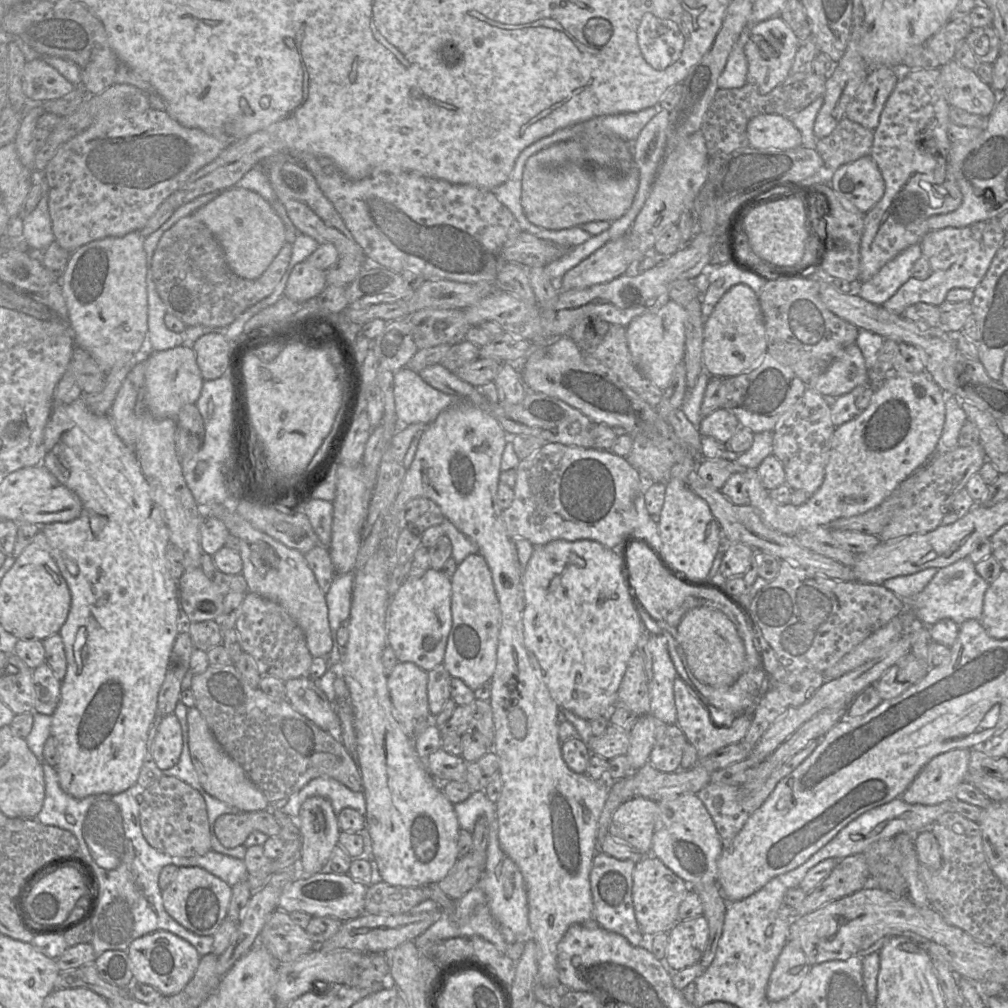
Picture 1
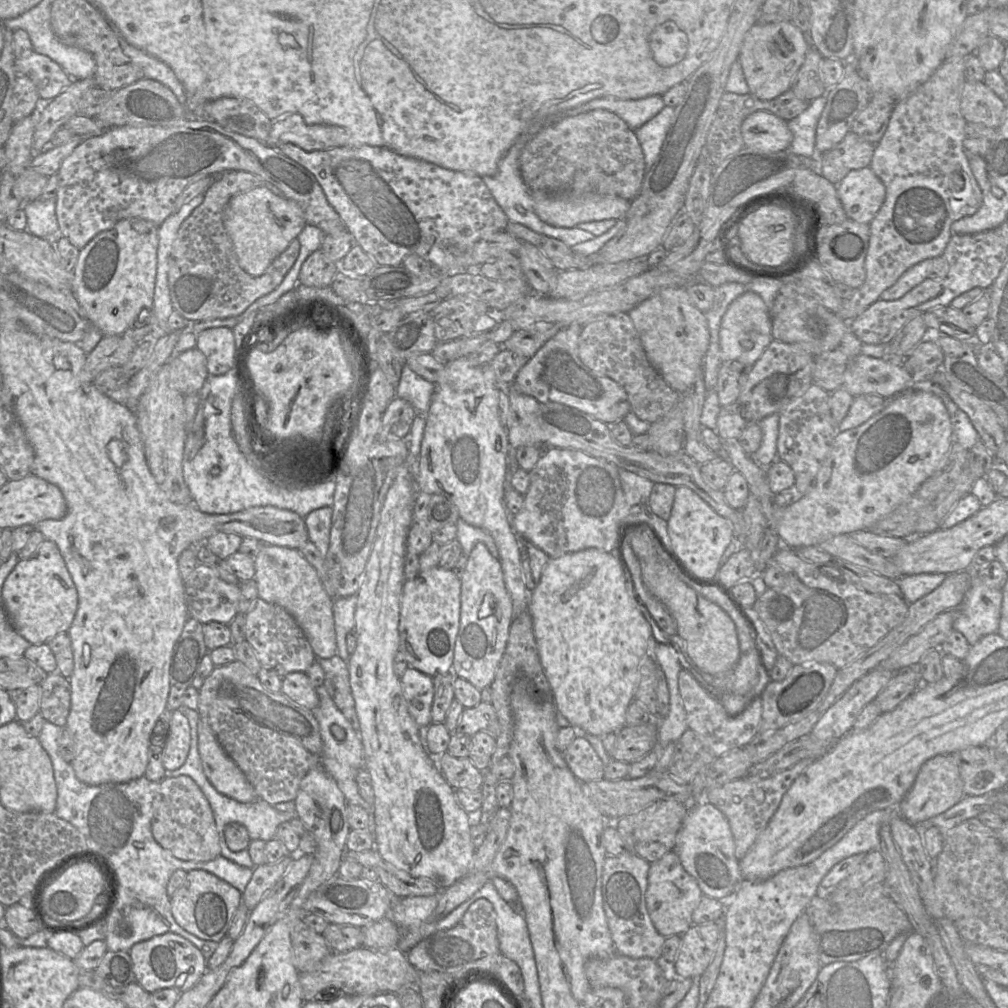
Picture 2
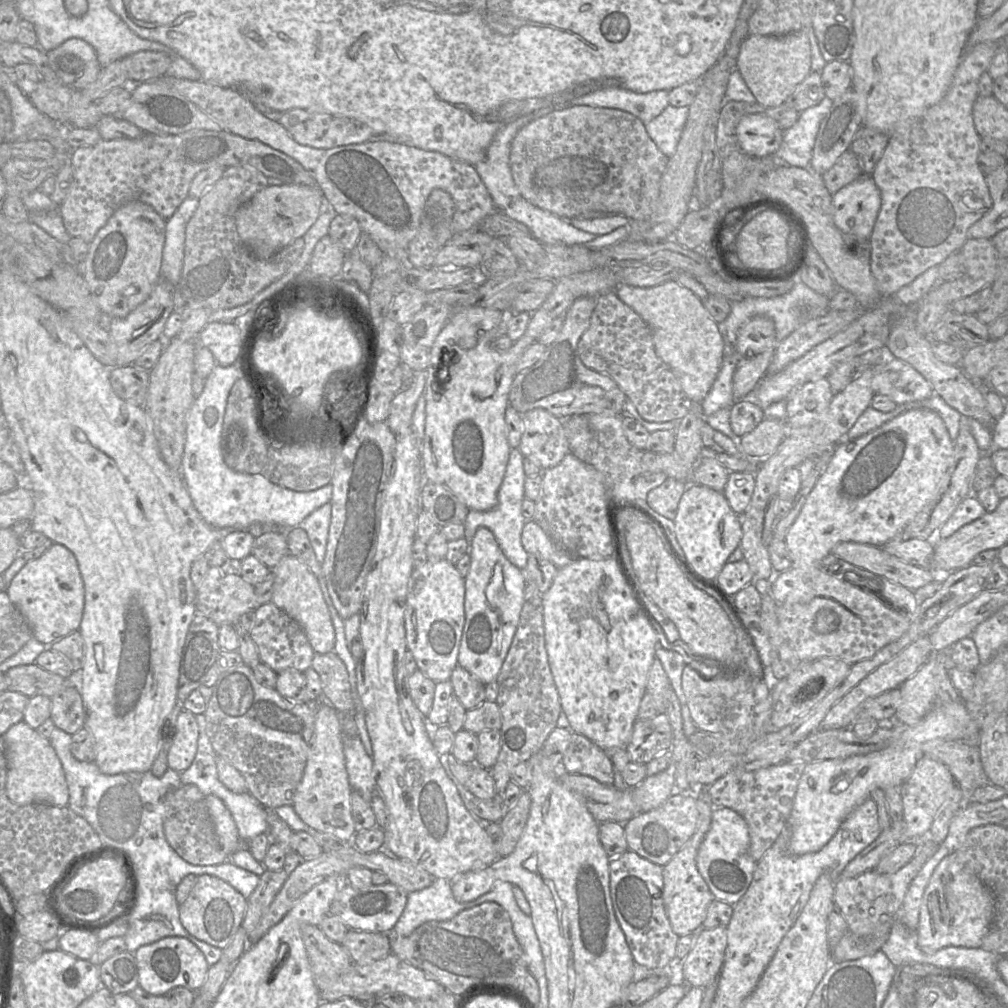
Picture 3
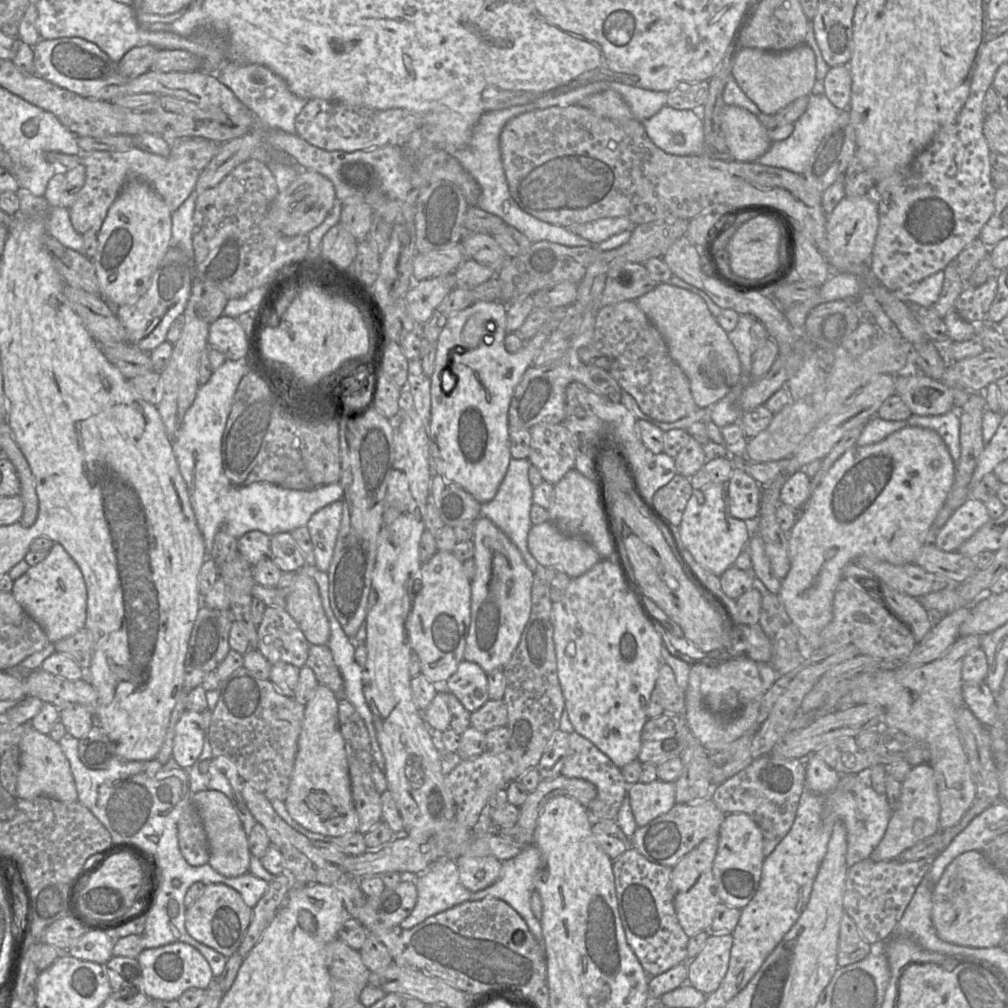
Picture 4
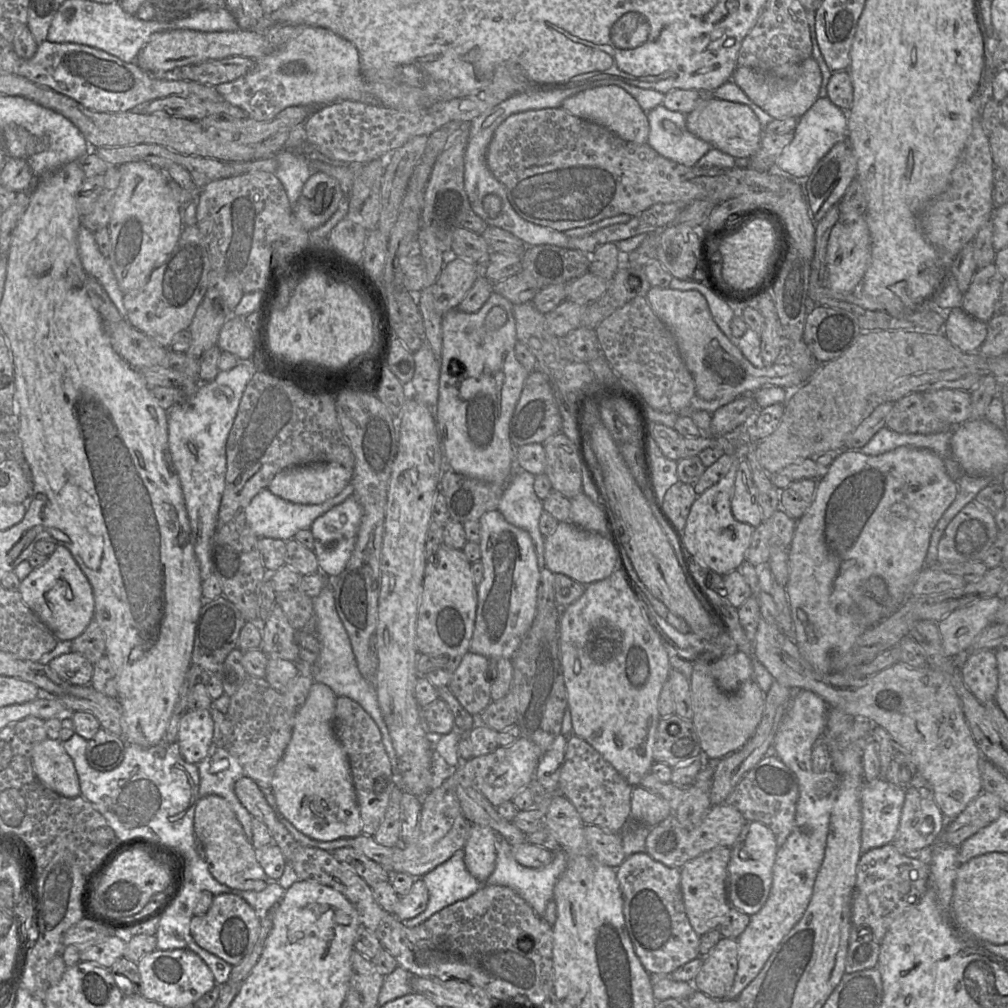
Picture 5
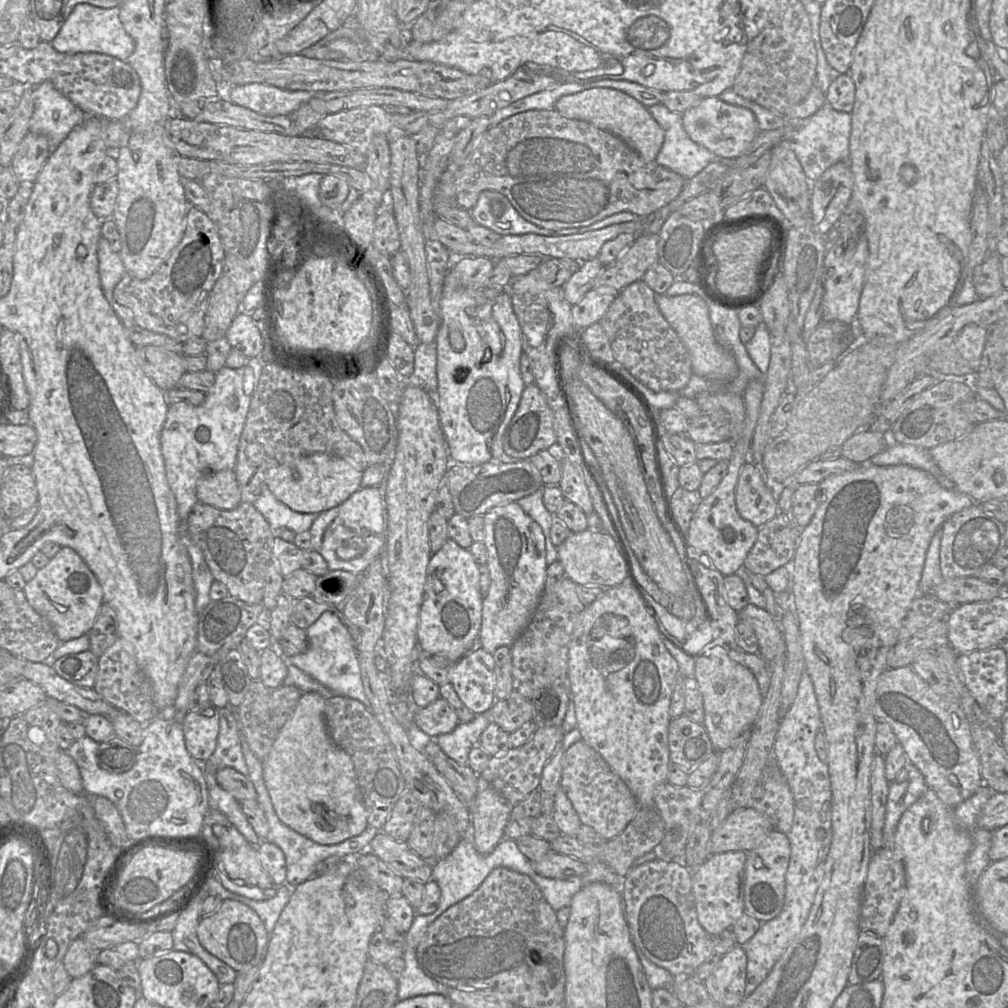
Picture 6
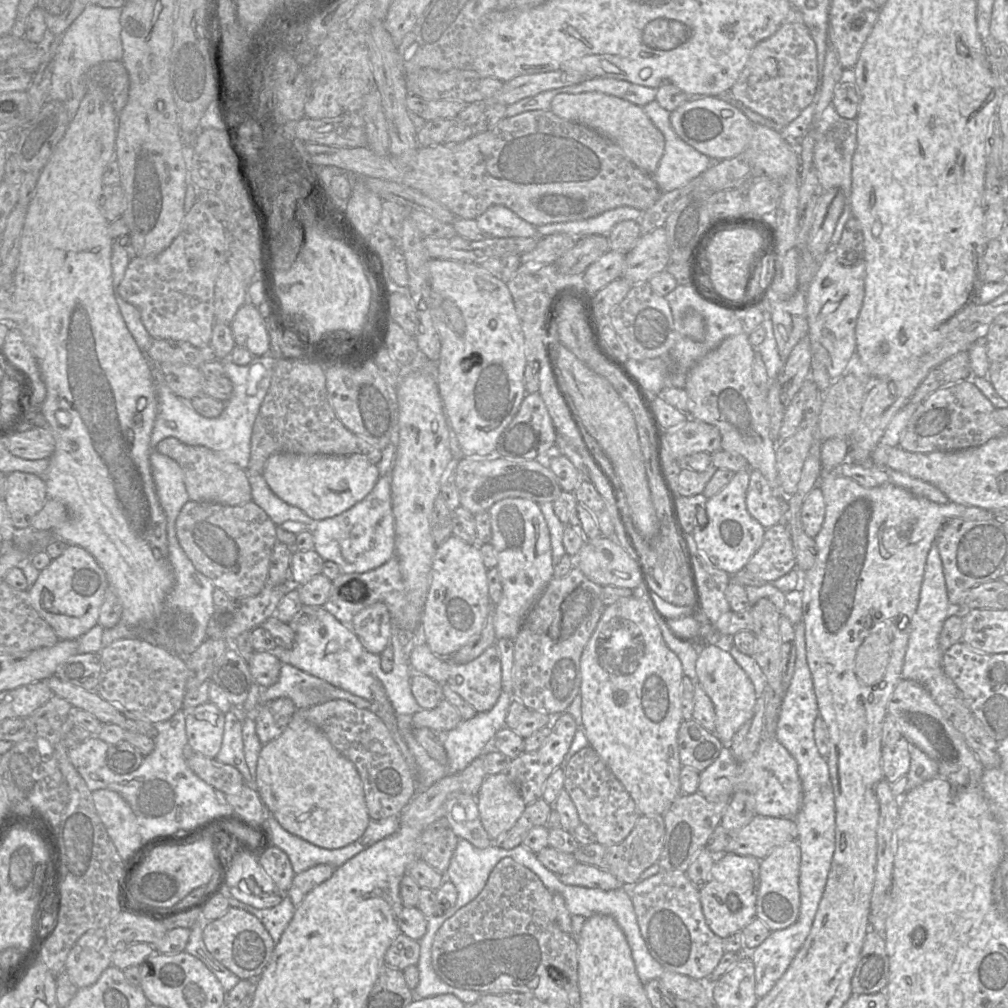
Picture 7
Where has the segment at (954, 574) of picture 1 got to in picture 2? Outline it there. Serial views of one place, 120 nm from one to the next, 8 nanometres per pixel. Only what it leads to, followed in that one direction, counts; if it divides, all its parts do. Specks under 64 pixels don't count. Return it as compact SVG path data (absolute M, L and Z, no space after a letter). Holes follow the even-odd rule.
M975 575L962 604L957 607L953 629L961 632L970 646L982 637L998 633L1003 595Z

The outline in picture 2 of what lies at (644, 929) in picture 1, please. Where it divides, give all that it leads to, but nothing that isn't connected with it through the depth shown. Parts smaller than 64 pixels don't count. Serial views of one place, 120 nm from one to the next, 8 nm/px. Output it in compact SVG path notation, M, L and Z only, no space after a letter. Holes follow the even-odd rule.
M674 850L650 864L645 902L650 919L662 936L681 936L692 925L692 914L699 905L703 893L696 880L682 866Z

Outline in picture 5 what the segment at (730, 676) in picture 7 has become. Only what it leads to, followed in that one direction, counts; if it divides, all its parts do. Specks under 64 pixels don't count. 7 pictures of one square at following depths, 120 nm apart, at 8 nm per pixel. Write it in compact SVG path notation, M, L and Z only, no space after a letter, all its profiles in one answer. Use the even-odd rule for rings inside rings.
M704 659L694 662L690 679L692 723L705 760L718 761L739 750L755 733L764 711L766 694L754 678L733 693L723 692L711 674L711 662Z

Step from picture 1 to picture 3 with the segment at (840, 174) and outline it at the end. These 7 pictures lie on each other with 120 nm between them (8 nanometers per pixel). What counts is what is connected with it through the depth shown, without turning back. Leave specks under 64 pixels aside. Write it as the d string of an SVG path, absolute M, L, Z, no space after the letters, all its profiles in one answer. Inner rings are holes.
M858 177L836 192L832 200L835 225L869 240L881 207L881 193L872 177Z

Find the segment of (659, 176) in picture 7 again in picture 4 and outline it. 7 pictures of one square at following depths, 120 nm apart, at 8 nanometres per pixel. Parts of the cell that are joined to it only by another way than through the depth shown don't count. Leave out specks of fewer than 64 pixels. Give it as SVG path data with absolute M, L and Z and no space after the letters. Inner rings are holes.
M665 105L655 115L641 122L650 140L667 154L691 156L706 152L703 119L699 110L680 110ZM675 133L683 135L684 144L679 145L674 142Z

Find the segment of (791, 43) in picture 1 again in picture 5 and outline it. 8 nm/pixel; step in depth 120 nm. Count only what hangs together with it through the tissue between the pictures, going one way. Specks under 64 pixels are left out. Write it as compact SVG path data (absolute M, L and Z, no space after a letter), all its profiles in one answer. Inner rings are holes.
M810 57L802 62L793 78L765 75L749 67L737 66L732 75L732 81L743 90L751 101L774 119L800 118L819 98L822 74L816 60Z

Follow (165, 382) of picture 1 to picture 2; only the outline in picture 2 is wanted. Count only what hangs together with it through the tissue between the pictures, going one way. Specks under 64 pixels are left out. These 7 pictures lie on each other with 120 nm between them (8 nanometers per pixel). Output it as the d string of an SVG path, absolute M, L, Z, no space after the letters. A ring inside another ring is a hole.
M197 347L173 355L170 364L171 387L184 396L199 393L209 376L207 359Z

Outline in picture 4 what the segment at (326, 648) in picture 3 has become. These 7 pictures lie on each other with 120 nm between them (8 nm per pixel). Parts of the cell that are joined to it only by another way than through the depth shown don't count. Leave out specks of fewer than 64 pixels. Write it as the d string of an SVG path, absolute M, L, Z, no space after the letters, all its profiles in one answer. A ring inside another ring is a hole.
M307 569L295 571L285 609L310 644L327 645L329 620L322 606L318 585Z

